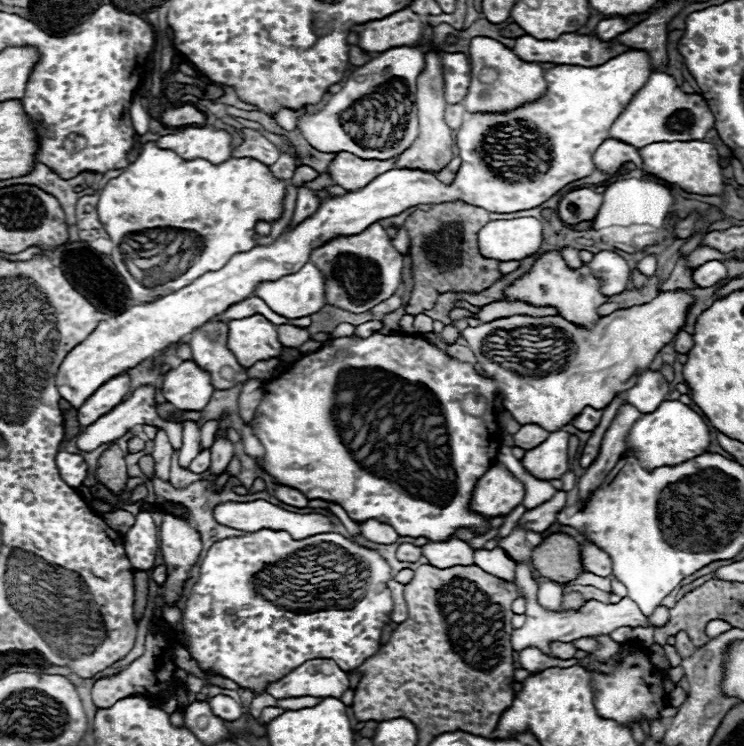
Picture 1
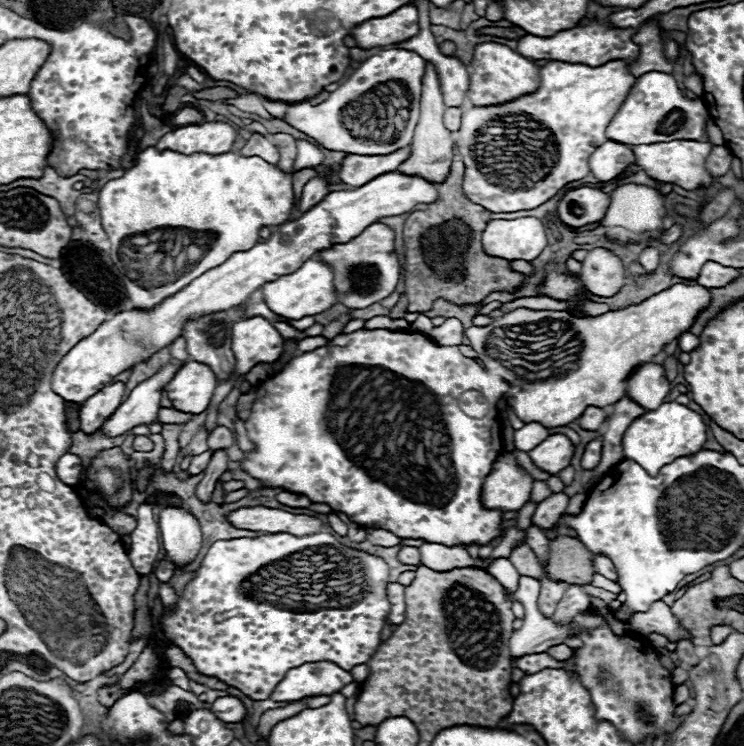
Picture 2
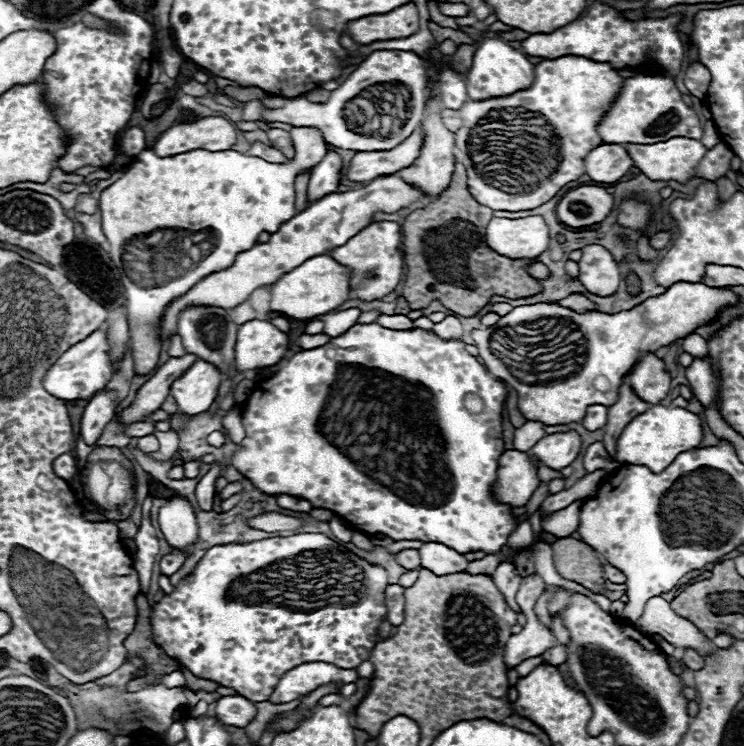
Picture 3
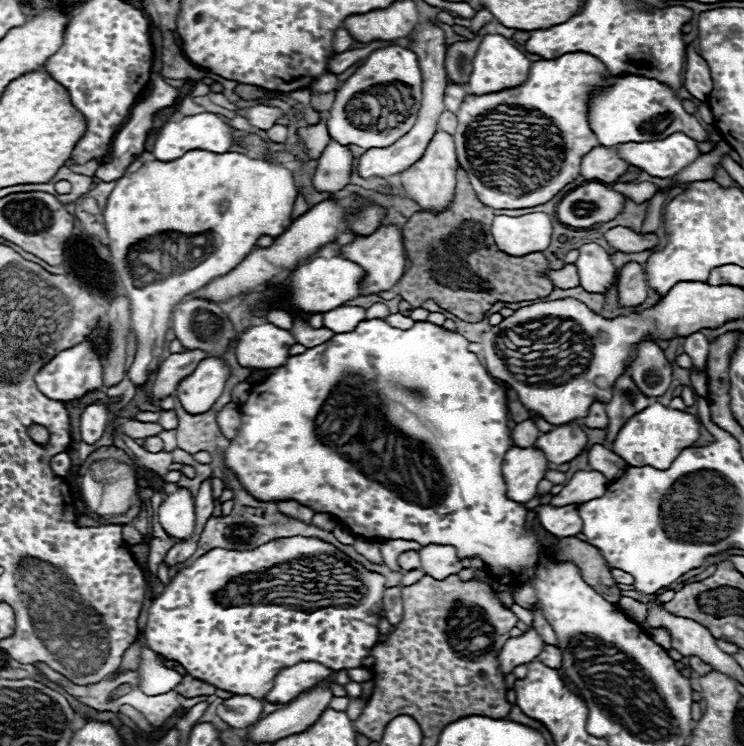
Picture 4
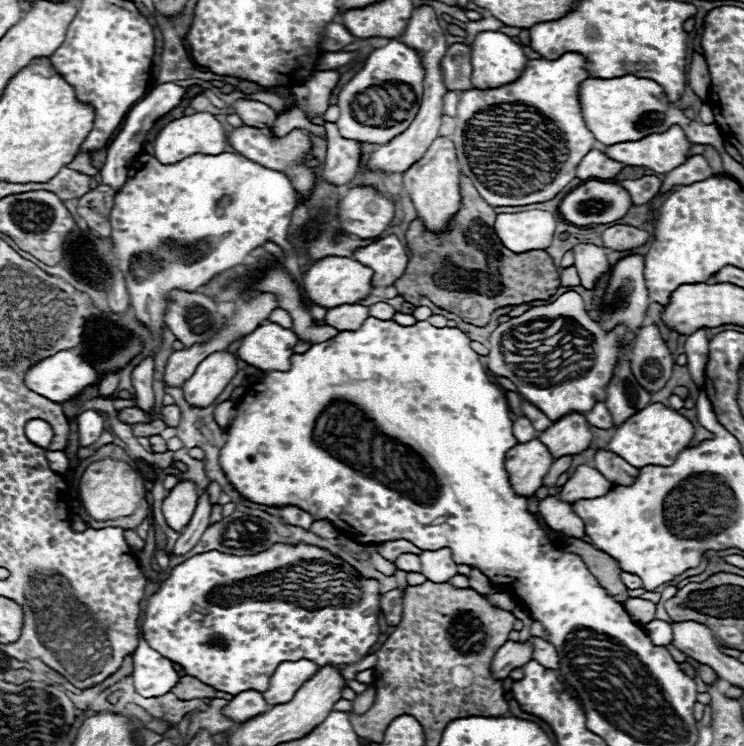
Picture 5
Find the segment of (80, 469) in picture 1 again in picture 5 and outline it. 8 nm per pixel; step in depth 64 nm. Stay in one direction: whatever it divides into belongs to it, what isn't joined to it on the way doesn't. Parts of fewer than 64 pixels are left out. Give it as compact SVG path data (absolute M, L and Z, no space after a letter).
M58 450L58 452L48 452L48 464L50 464L50 468L52 468L54 472L64 474L64 472L68 470L70 460L68 460L68 456L66 456L62 450Z

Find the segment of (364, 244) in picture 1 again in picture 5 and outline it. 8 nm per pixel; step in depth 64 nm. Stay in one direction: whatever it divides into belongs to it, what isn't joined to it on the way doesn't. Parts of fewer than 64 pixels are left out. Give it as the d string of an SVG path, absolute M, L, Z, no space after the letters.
M396 234L384 236L364 248L356 248L352 258L374 270L370 282L372 288L392 286L404 274L408 264L406 246L400 242Z

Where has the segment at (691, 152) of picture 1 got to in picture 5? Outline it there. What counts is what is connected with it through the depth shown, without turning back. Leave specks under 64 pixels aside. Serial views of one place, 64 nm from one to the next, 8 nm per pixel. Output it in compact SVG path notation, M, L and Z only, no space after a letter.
M672 126L664 134L652 134L634 142L606 146L606 154L626 166L644 166L656 174L668 174L690 158L694 144L686 138L680 126Z

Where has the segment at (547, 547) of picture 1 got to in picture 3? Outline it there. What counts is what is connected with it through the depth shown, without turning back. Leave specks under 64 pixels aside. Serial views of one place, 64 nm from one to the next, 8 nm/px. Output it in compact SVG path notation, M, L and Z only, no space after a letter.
M558 538L552 544L552 552L554 568L562 578L582 584L592 592L606 590L600 558L588 544L574 538Z

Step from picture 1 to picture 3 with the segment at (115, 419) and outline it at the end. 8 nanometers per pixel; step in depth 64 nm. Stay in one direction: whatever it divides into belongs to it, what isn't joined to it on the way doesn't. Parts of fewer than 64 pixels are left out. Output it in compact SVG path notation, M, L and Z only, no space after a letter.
M186 354L182 358L170 358L168 362L164 362L156 370L156 374L138 388L134 402L120 414L116 414L118 422L122 422L124 426L130 426L134 422L146 422L146 418L156 412L170 394L172 382L180 374L184 374L184 370L188 370L188 366L192 366L196 360L198 358L194 354Z

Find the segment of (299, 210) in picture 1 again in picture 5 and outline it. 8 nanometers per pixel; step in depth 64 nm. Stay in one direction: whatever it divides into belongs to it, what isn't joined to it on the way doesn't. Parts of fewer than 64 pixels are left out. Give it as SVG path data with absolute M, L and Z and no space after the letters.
M324 124L328 132L328 150L324 168L320 174L322 182L328 182L332 186L344 186L348 184L360 166L360 144L354 140L344 140L338 134L338 128L334 124Z

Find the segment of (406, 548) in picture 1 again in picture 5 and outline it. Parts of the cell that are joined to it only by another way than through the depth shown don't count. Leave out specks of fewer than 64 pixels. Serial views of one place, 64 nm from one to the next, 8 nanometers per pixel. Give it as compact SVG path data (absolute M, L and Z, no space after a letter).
M402 554L396 560L396 566L404 572L420 572L420 560L416 554Z

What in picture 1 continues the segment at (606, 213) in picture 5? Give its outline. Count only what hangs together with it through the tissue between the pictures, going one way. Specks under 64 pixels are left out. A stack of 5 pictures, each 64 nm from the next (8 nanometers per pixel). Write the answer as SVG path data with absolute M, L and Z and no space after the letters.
M578 188L568 192L558 204L558 216L566 224L578 224L582 220L592 220L600 208L602 194L590 188Z

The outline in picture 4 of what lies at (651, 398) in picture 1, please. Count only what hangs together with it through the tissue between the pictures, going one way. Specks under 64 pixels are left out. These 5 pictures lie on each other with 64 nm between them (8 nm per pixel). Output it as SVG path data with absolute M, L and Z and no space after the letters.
M652 342L638 344L636 358L630 362L628 370L638 390L648 398L664 396L672 380L672 366L668 364L658 344L652 344Z

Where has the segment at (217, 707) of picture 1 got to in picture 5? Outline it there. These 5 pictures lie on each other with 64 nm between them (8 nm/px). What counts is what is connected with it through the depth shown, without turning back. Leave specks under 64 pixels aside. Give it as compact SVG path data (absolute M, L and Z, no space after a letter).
M246 690L236 694L228 702L228 706L222 708L222 714L230 718L234 724L242 724L242 722L248 722L248 718L254 718L256 714L264 714L264 710L270 710L270 706L262 698L262 694L254 690Z

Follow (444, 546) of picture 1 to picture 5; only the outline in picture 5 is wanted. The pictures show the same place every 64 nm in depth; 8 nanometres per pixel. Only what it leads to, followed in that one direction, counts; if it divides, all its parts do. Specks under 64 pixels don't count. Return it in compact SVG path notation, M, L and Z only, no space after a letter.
M450 548L440 550L422 550L420 552L422 574L432 582L446 582L458 574L458 564L452 560Z

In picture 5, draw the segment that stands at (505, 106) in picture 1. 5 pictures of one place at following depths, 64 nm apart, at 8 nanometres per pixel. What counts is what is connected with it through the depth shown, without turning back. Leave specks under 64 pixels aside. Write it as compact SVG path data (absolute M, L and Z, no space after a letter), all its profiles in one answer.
M480 32L472 44L472 88L490 90L516 82L528 58L522 46L502 32Z

